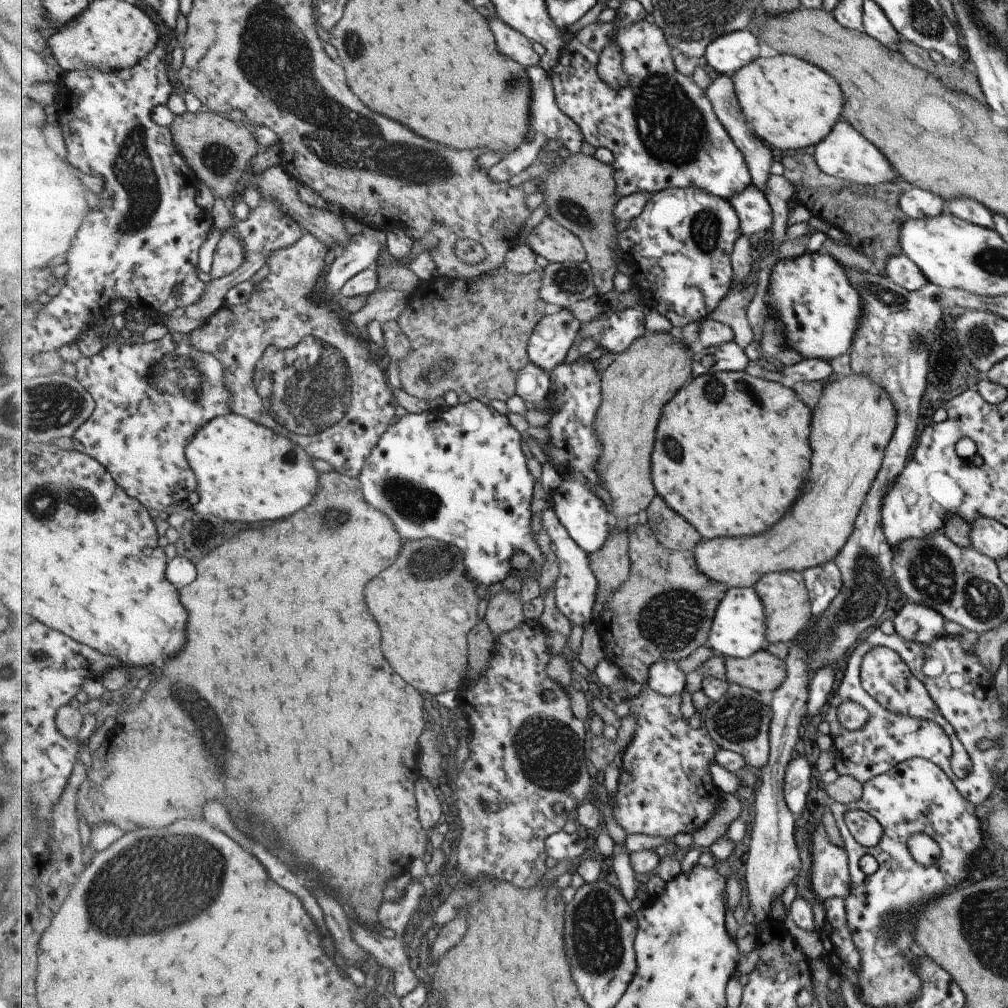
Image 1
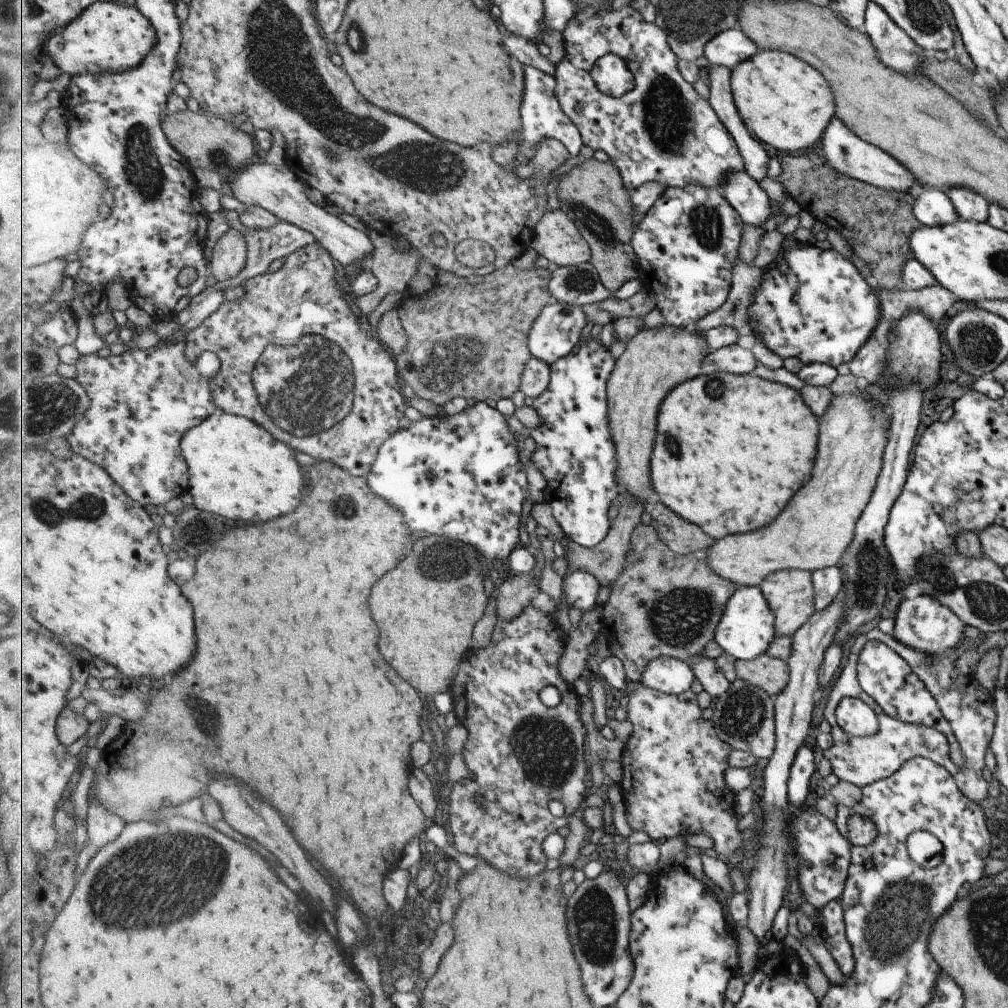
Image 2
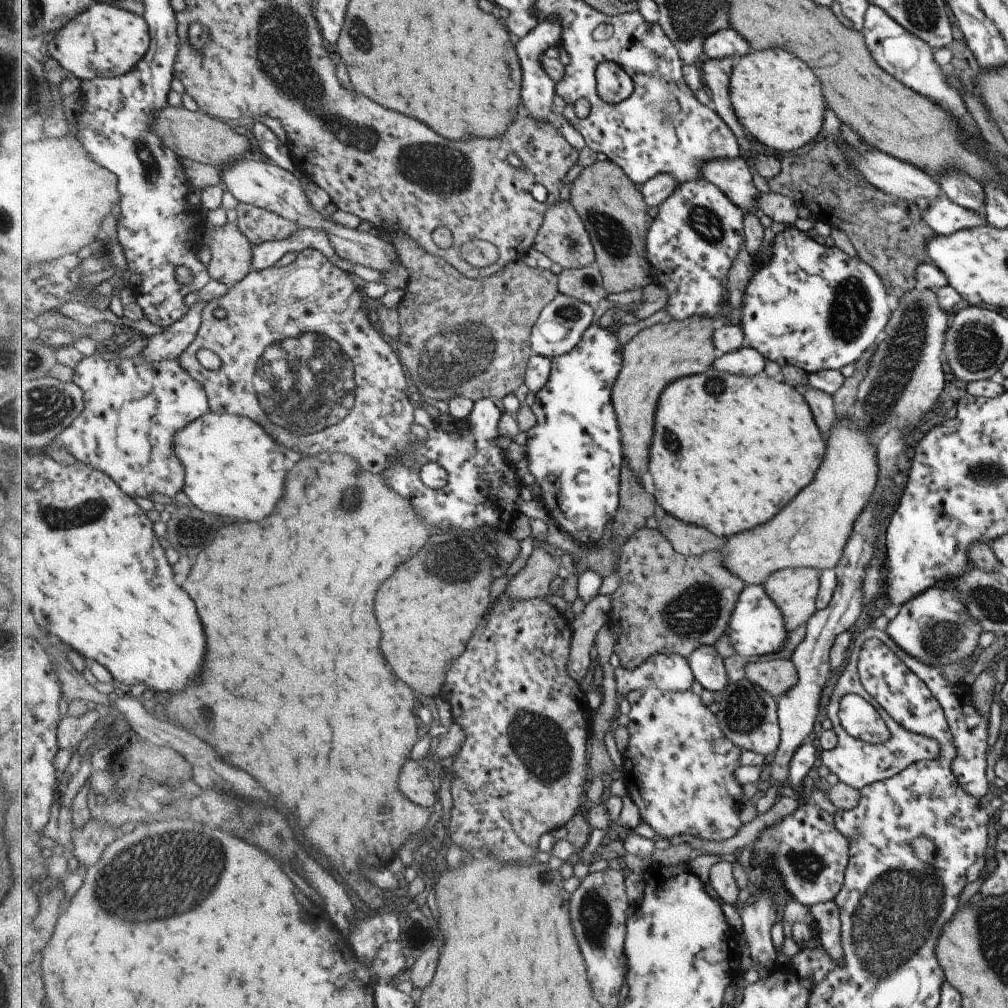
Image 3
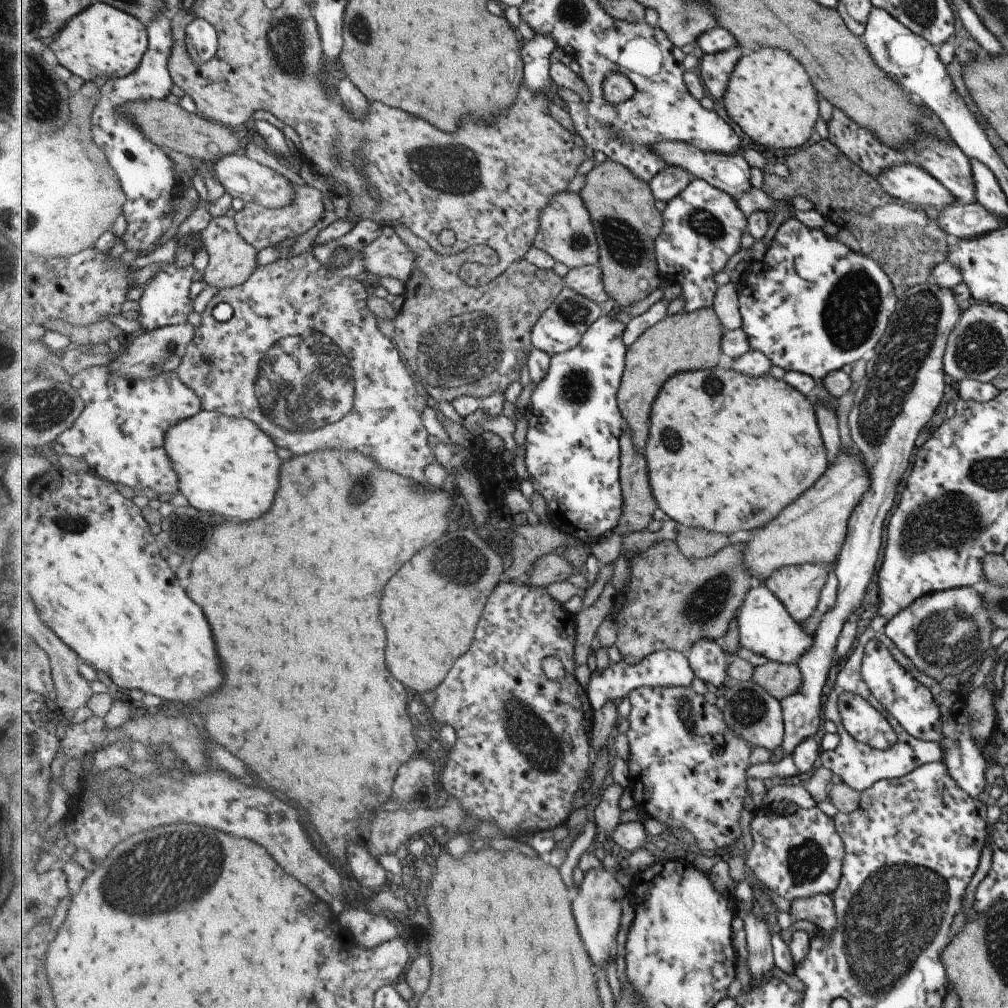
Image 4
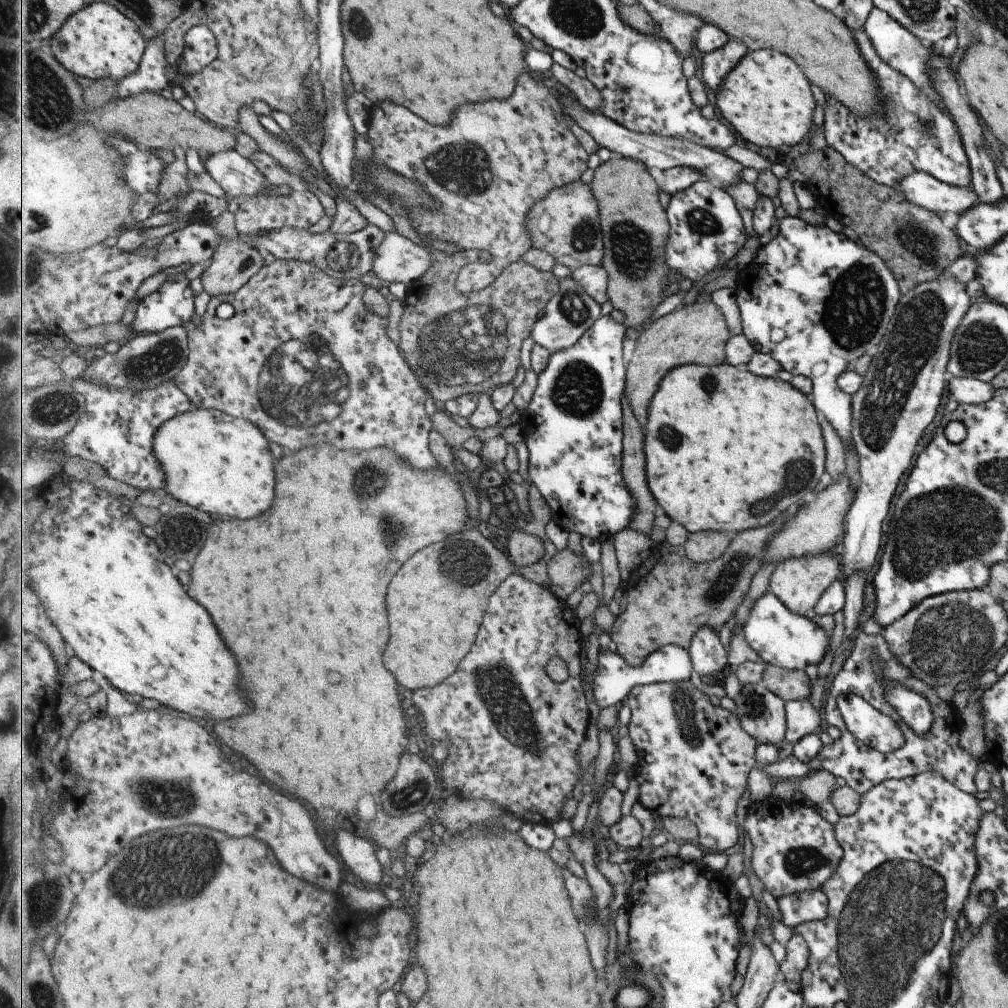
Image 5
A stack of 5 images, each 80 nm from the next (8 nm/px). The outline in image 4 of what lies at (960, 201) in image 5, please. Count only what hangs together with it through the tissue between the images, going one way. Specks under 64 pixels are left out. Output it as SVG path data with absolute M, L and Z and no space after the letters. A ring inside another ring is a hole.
M895 164L875 176L879 188L899 201L937 211L955 203L955 198L931 174L913 164Z

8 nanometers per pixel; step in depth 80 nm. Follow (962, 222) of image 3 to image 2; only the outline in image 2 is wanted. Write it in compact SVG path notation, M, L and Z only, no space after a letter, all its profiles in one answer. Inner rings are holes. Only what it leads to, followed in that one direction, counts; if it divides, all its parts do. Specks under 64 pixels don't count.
M941 189L923 190L910 205L921 226L940 227L959 220L949 197Z

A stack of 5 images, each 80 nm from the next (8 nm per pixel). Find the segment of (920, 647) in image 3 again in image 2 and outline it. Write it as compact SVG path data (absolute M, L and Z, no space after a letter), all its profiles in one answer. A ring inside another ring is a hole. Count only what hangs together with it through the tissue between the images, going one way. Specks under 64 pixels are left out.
M917 596L916 598L903 599L898 606L894 618L893 630L891 637L903 646L909 646L913 650L919 650L931 657L939 657L945 650L956 650L959 653L967 643L961 637L962 623L951 610L935 602L931 596Z

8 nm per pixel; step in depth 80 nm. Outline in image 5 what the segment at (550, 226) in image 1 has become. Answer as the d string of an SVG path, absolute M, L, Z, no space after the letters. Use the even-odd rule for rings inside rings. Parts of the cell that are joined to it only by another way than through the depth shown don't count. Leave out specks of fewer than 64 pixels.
M575 181L553 189L529 216L532 246L548 252L556 262L567 266L571 272L587 265L603 265L606 245L603 238L602 216L597 197L590 184Z

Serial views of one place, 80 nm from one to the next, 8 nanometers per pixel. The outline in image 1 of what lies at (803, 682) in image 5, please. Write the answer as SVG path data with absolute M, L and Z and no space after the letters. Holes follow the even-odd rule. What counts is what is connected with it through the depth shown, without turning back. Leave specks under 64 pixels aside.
M765 649L759 650L759 653L753 654L753 656L750 658L738 659L737 657L728 657L726 660L726 667L729 682L731 684L739 683L741 686L755 690L757 692L767 692L767 690L769 690L774 694L786 679L786 664L784 663L784 660L779 660L777 656L773 656L773 654L770 654Z

